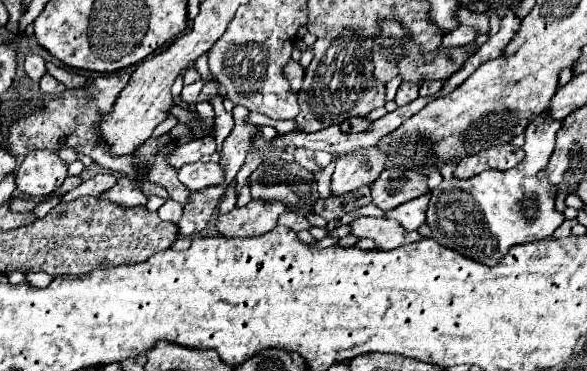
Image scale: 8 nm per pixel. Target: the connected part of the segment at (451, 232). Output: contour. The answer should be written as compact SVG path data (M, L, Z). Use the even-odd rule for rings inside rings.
M539 115L525 129L525 161L515 165L515 169L489 169L469 179L443 181L439 187L431 189L427 209L427 225L433 233L431 237L439 245L455 249L457 253L485 265L499 263L511 245L551 237L565 217L553 205L553 187L547 185L547 179L539 179L537 173L547 167L559 127L561 121Z

